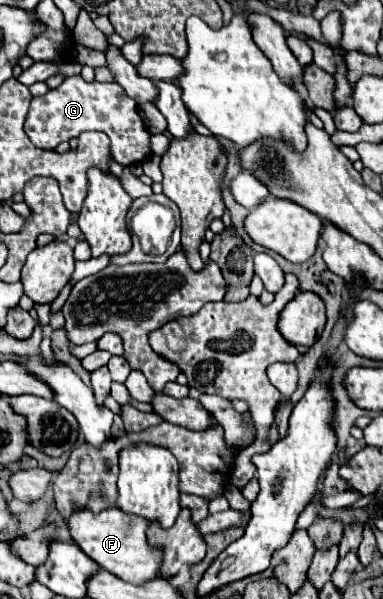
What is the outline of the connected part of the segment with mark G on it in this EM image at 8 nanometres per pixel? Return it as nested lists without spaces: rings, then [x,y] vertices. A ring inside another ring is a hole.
[[[64,80],[62,90],[48,90],[44,96],[32,98],[24,130],[34,146],[54,150],[60,142],[68,142],[84,130],[102,130],[110,138],[110,152],[116,162],[130,166],[140,164],[150,154],[150,132],[140,118],[138,104],[124,94],[116,82]]]

